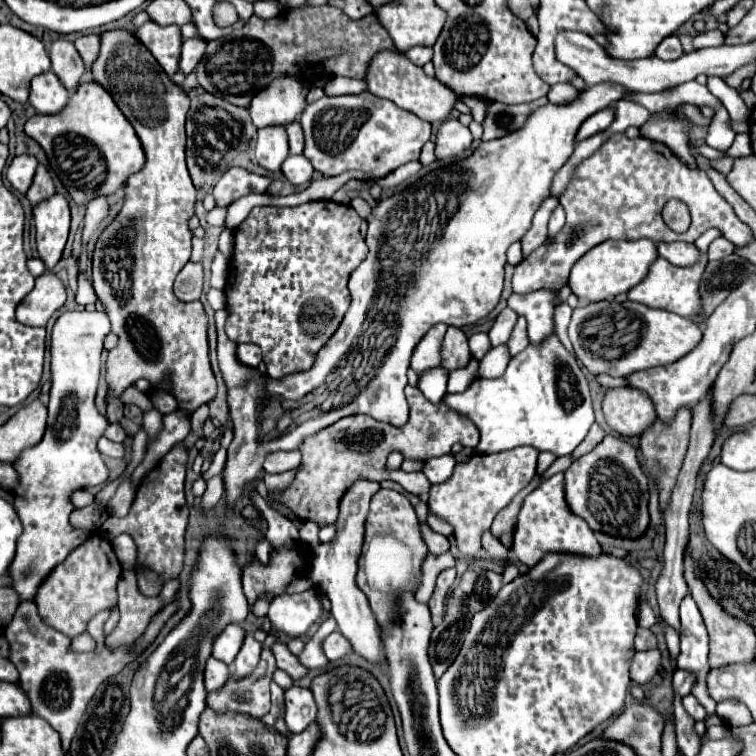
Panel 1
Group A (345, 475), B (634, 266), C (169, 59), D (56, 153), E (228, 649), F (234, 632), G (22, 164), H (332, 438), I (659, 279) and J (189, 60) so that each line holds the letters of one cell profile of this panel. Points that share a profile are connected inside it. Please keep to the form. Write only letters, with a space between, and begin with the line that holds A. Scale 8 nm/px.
A H
B
C
D
E F
G
I
J

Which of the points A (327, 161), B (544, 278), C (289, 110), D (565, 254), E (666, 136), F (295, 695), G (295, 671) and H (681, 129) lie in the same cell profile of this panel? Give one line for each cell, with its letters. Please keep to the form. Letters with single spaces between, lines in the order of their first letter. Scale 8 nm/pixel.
A
B D
C
E H
F
G

